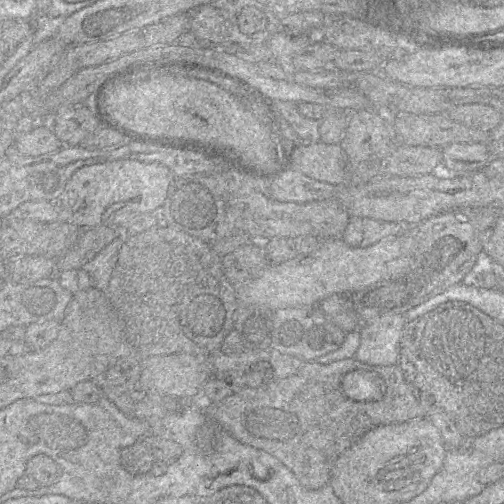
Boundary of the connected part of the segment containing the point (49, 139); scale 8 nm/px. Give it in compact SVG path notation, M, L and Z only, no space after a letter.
M39 123L31 132L19 136L14 146L22 155L38 157L59 151L63 144L55 136L51 127Z

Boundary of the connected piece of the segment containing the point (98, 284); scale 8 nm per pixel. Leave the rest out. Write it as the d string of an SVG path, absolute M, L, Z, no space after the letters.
M131 234L120 235L104 247L93 259L87 262L82 269L91 276L93 287L104 291L109 284L112 271L117 263L120 248L125 237Z

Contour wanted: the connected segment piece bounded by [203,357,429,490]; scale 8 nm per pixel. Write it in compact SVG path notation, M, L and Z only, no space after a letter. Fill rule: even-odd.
M356 357L335 361L329 364L320 364L317 361L305 362L304 365L298 370L298 372L292 376L283 379L277 379L275 382L266 386L243 389L237 393L233 393L232 395L226 397L220 402L209 404L203 409L203 411L211 418L221 423L222 426L240 442L263 450L278 458L296 475L301 485L309 490L320 489L327 485L330 482L332 470L338 458L369 430L382 425L406 422L429 416L427 400L425 400L422 393L415 386L410 384L405 379L404 374L398 364L392 366L376 366L361 362ZM356 369L374 371L382 376L383 381L385 383L385 393L380 400L358 402L348 398L344 394L344 392L342 391L343 378L347 373Z

